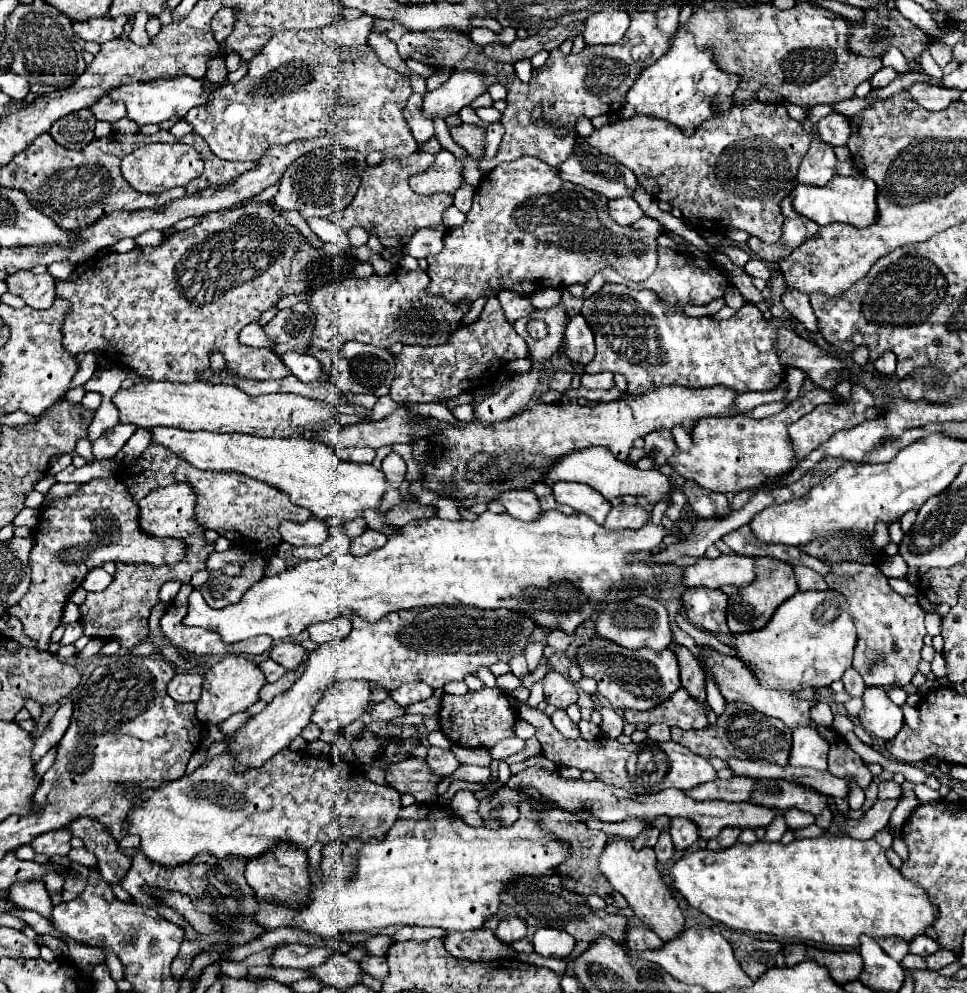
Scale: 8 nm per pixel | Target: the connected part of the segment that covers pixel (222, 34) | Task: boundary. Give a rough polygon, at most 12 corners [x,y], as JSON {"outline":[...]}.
{"outline":[[219,10],[211,21],[219,45],[235,29],[235,11]]}

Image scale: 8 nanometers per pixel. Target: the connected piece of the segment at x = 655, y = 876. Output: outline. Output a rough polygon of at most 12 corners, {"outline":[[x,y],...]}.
{"outline":[[615,835],[599,871],[663,941],[683,915],[651,847]]}

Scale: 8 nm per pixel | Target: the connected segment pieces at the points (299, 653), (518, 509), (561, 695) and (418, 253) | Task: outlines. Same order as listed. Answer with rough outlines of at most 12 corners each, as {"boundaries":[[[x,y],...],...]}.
{"boundaries":[[[281,641],[269,651],[271,659],[297,669],[303,663],[305,647]],[[529,489],[503,491],[509,515],[533,521],[541,513],[539,499]],[[557,671],[543,679],[545,701],[567,709],[577,701],[575,683]],[[445,225],[419,229],[403,247],[415,259],[443,249]]]}

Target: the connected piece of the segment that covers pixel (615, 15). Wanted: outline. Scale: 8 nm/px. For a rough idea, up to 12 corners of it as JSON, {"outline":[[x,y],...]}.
{"outline":[[603,9],[585,21],[587,45],[619,43],[627,11]]}

